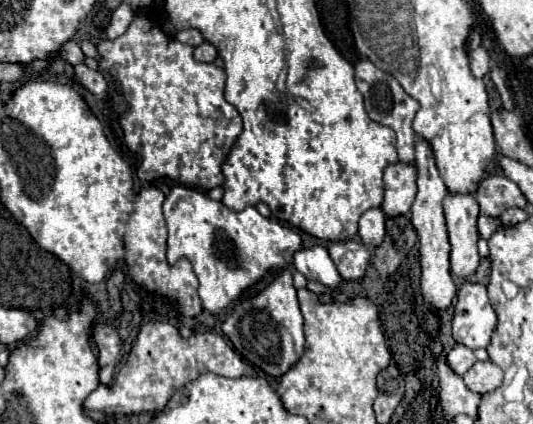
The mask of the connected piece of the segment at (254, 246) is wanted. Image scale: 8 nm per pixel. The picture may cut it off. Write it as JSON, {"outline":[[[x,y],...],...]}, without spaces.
{"outline":[[[175,185],[171,189],[163,203],[163,217],[169,229],[167,261],[175,263],[177,259],[187,257],[193,263],[199,279],[199,297],[203,301],[203,309],[209,313],[223,313],[233,299],[237,299],[249,285],[257,283],[269,269],[285,269],[291,265],[291,255],[301,247],[301,237],[293,229],[263,217],[253,205],[243,211],[231,211],[221,201],[209,199],[207,193],[185,185]]]}

